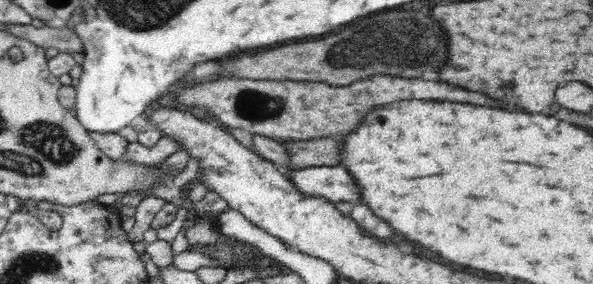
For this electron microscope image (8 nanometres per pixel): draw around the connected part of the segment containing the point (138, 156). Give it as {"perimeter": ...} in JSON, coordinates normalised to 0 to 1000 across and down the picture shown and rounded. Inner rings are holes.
{"perimeter":[[[272,482],[270,496],[255,521],[236,511],[236,500],[216,504],[212,511],[212,539],[206,546],[206,560],[212,570],[256,595],[256,588],[265,588],[297,532],[297,507],[290,493],[280,493]]]}

